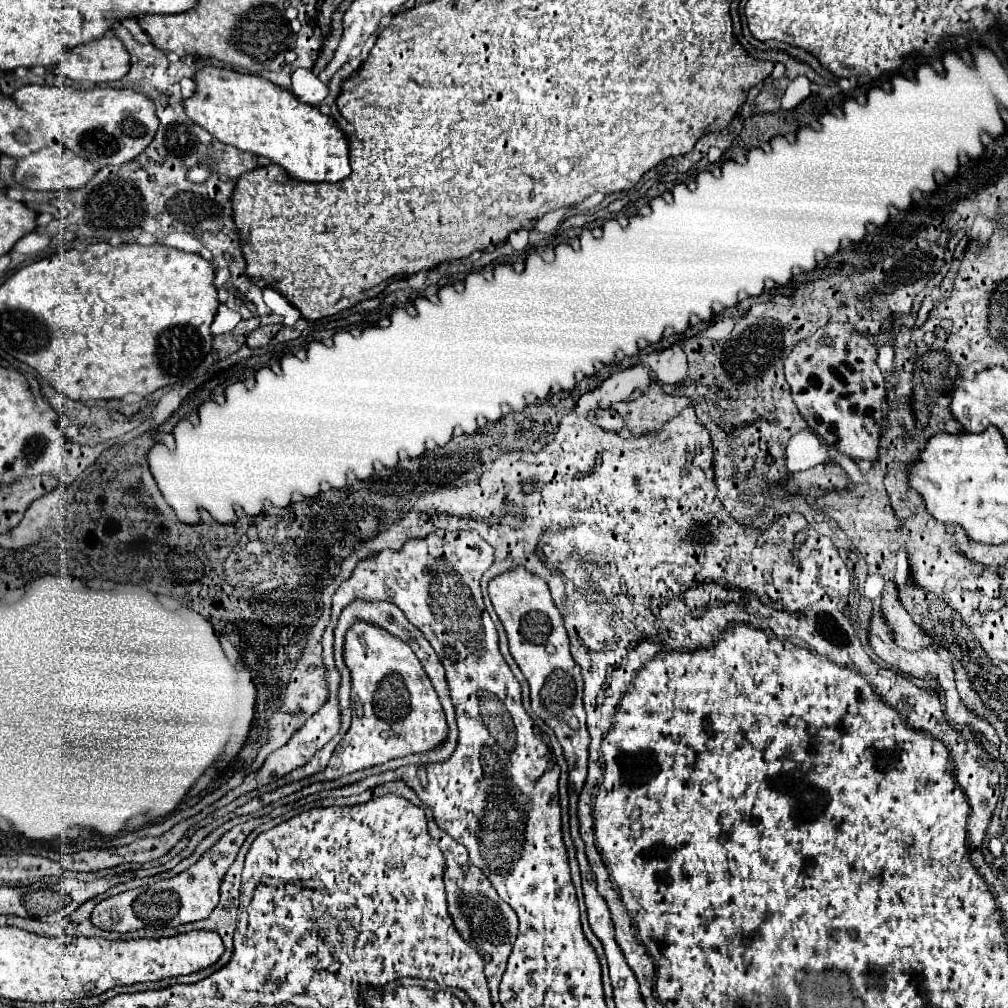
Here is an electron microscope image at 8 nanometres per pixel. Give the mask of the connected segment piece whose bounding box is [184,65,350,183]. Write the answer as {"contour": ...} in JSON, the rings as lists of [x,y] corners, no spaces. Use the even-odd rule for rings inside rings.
{"contour":[[[210,65],[200,69],[194,81],[196,95],[184,101],[186,115],[218,141],[240,151],[264,155],[300,181],[336,183],[350,175],[348,139],[336,127],[336,121],[322,115],[318,107],[296,101],[290,91],[264,77],[238,73],[234,69]]]}

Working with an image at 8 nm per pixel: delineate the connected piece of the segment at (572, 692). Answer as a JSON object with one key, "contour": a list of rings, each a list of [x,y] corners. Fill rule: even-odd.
{"contour":[[[524,567],[510,569],[488,585],[490,601],[494,611],[508,635],[510,655],[524,673],[530,685],[532,711],[556,733],[566,761],[568,761],[568,783],[578,795],[584,787],[588,745],[590,735],[586,729],[586,711],[582,705],[582,675],[570,655],[570,641],[564,629],[564,621],[554,607],[548,585],[538,575],[532,575]]]}

